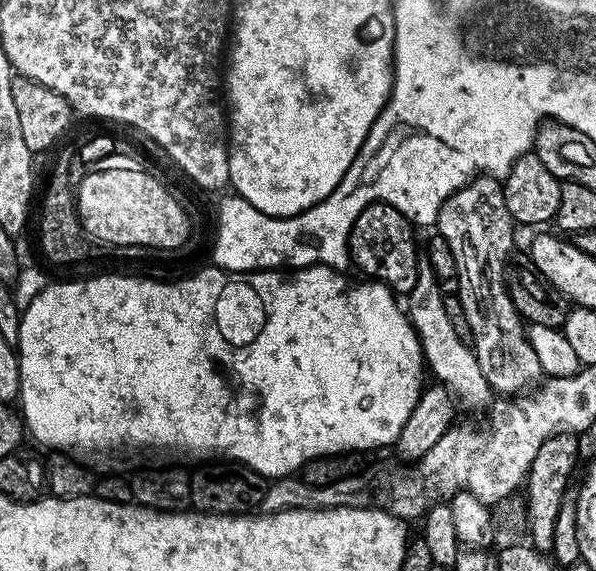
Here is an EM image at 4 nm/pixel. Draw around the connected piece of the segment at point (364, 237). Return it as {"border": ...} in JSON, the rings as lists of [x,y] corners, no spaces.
{"border":[[[375,201],[357,215],[353,227],[349,231],[347,251],[353,265],[368,278],[384,282],[392,287],[403,285],[402,292],[413,291],[413,283],[417,283],[421,249],[415,246],[415,233],[412,222],[407,220],[397,207],[387,205],[383,201]]]}

